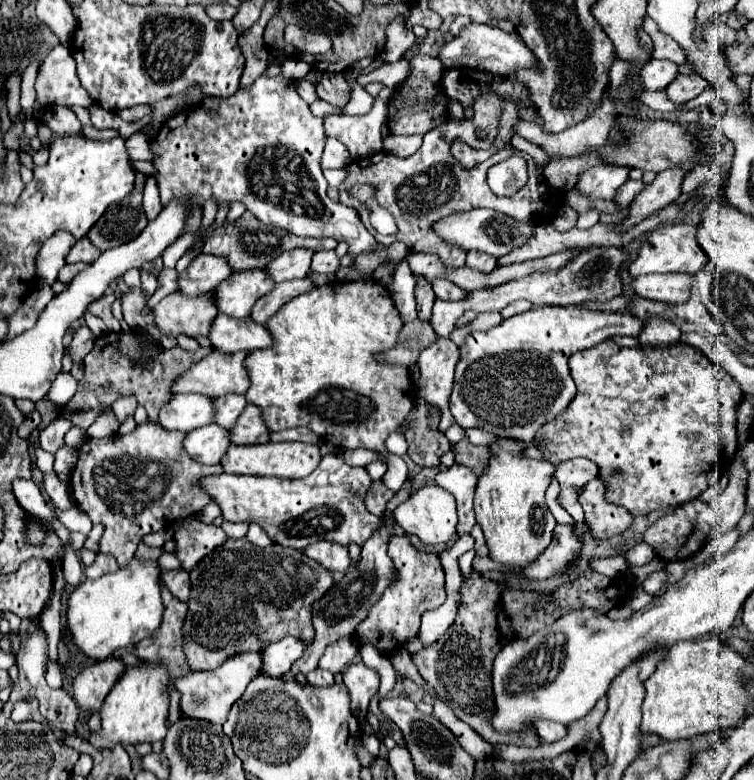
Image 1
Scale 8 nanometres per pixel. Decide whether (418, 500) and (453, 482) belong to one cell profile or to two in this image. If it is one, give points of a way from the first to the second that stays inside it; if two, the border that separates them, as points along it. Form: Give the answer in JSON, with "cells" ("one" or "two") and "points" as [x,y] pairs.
{"cells":"two","points":[[435,485],[445,489],[455,498],[458,517],[456,522],[457,536]]}

